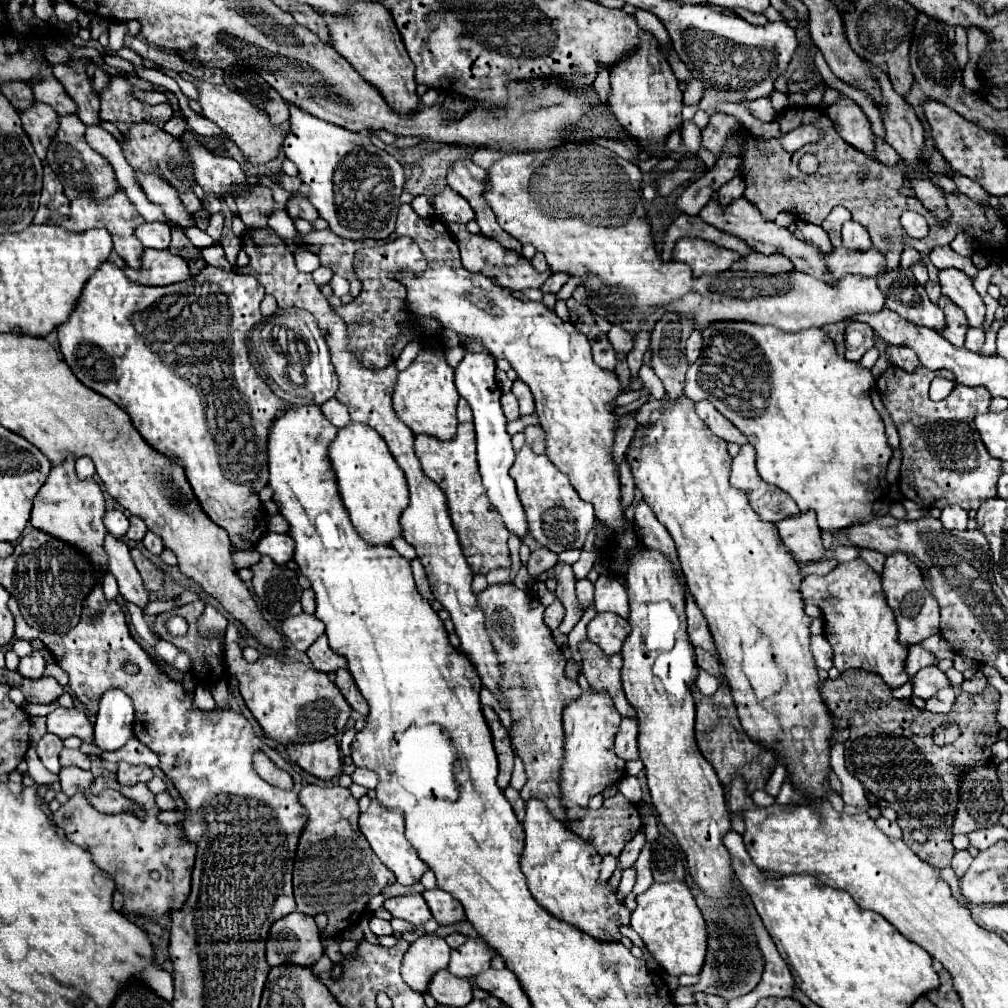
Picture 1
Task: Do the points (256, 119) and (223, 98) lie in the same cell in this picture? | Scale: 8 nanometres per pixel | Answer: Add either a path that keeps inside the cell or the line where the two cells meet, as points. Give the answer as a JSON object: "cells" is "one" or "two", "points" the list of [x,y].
{"cells":"one","points":[[237,112]]}

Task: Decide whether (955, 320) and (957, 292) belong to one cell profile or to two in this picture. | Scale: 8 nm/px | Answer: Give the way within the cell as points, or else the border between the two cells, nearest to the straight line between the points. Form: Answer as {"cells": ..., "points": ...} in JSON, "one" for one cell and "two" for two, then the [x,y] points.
{"cells":"two","points":[[942,295],[948,296],[948,298],[952,300],[954,304],[957,304],[960,308],[962,308],[971,327]]}

